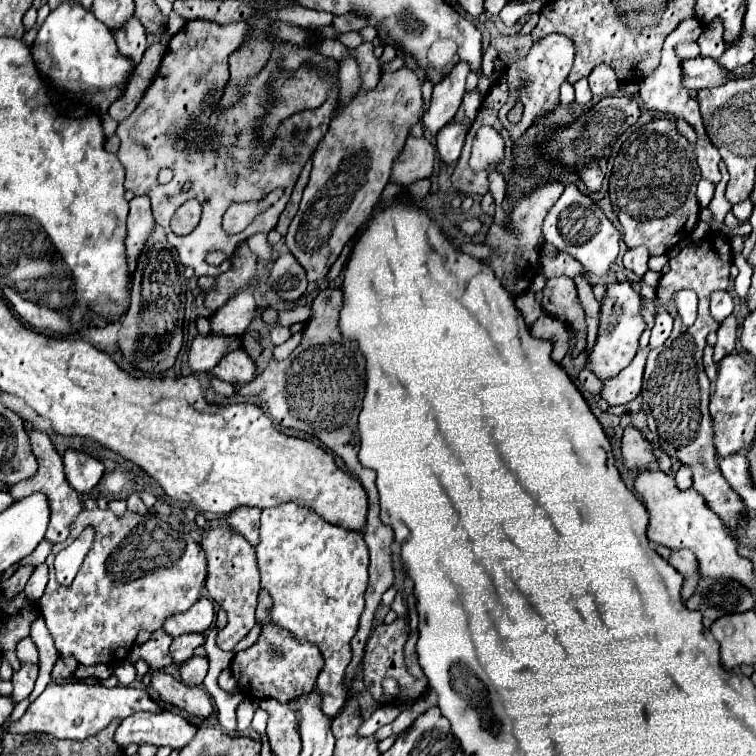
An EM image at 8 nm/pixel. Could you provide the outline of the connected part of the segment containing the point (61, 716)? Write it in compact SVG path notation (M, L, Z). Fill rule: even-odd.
M48 683L42 695L30 703L26 713L18 721L6 723L8 733L48 733L58 739L74 739L84 741L92 733L98 733L112 721L112 717L126 719L138 711L160 711L160 707L150 699L146 689L136 687L114 687L108 689L104 685L86 685L86 683Z

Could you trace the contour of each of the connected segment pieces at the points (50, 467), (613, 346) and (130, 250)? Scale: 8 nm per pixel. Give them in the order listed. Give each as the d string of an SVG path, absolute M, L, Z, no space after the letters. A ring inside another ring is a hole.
M28 423L28 435L30 435L30 443L32 443L32 451L38 459L38 473L34 477L30 477L28 481L22 481L22 483L16 483L16 487L12 487L12 495L32 495L32 493L44 493L46 499L48 499L48 505L50 505L50 525L48 525L48 531L46 531L46 537L48 541L52 543L62 543L66 537L68 537L68 529L70 529L70 523L74 521L76 513L82 511L82 501L80 501L80 493L74 491L70 487L70 483L66 481L66 475L64 475L64 465L62 465L62 457L56 453L50 437L46 433L40 433L38 429L34 429L32 423Z
M620 279L608 281L606 297L600 301L600 325L598 325L596 345L588 353L588 369L598 379L616 377L616 373L620 373L624 367L632 363L632 357L638 351L638 339L646 329L646 321L640 315L640 309L642 309L642 297L628 281Z
M134 197L130 201L130 213L128 213L128 235L126 235L126 263L128 263L128 271L130 275L134 275L136 265L138 265L138 257L146 245L146 239L152 235L154 231L154 217L152 217L152 209L150 209L150 201L148 197Z

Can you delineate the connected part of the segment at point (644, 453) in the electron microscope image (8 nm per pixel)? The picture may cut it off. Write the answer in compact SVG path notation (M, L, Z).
M628 427L622 437L622 457L628 469L650 469L656 465L652 445L634 427Z

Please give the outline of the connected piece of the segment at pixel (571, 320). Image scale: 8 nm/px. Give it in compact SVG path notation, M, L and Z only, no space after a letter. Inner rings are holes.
M554 277L546 281L542 309L546 315L566 323L576 333L576 345L572 347L572 357L578 357L586 349L586 321L584 309L576 297L574 281L570 277Z

